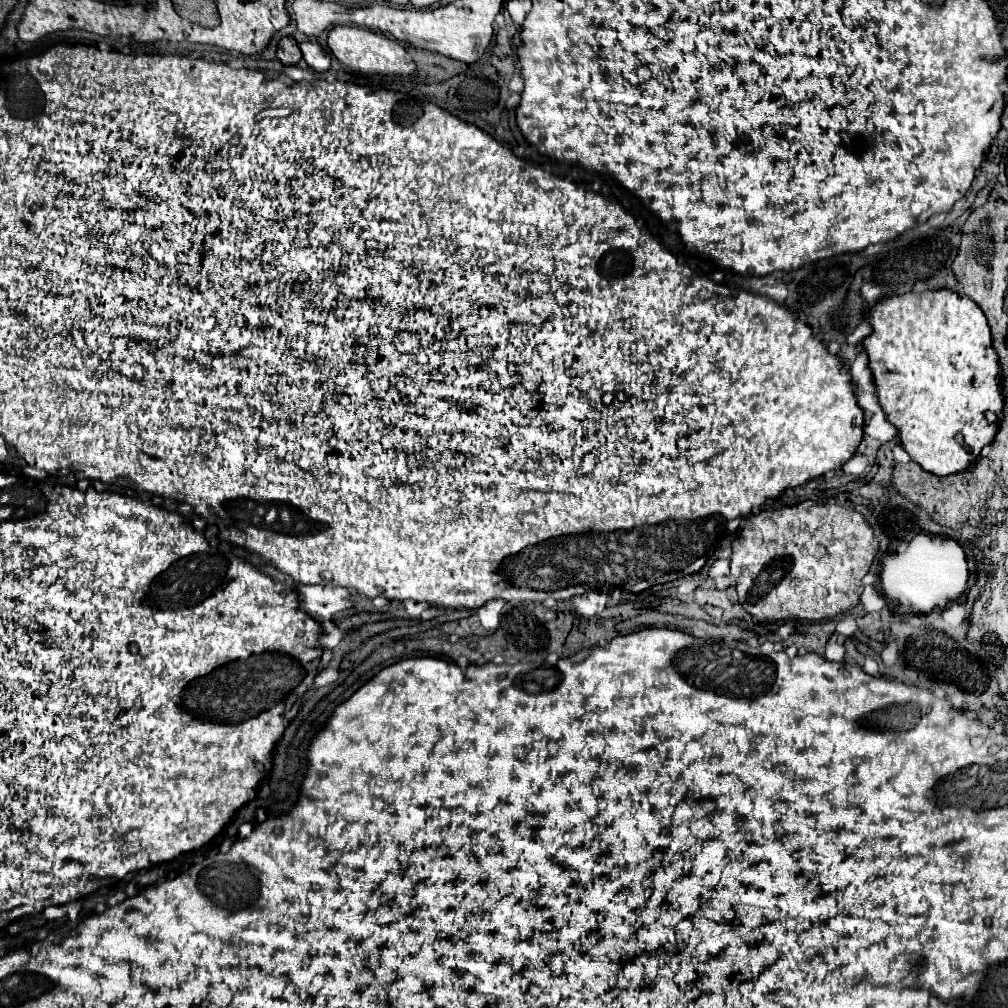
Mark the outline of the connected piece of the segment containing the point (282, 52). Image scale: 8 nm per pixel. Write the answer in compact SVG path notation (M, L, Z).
M291 36L283 38L283 40L279 42L279 48L277 48L277 58L279 58L279 62L285 64L285 66L293 66L293 64L297 64L297 62L303 58L297 40L291 38Z

